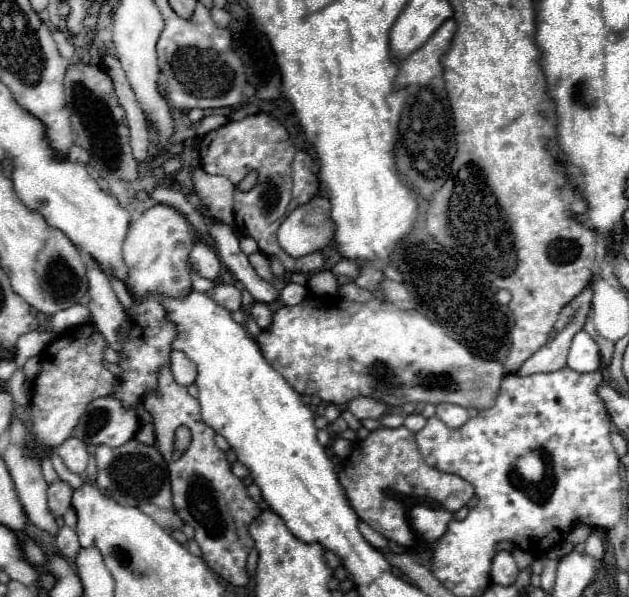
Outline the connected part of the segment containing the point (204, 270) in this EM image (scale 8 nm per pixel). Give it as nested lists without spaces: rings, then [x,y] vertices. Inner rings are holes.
[[[196,241],[190,251],[190,265],[198,271],[198,275],[214,281],[220,273],[220,259],[216,251],[204,241]]]

